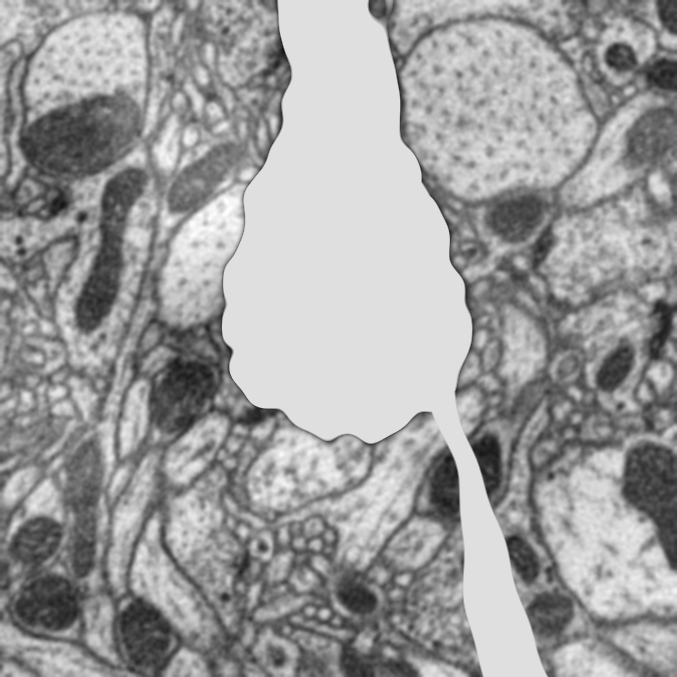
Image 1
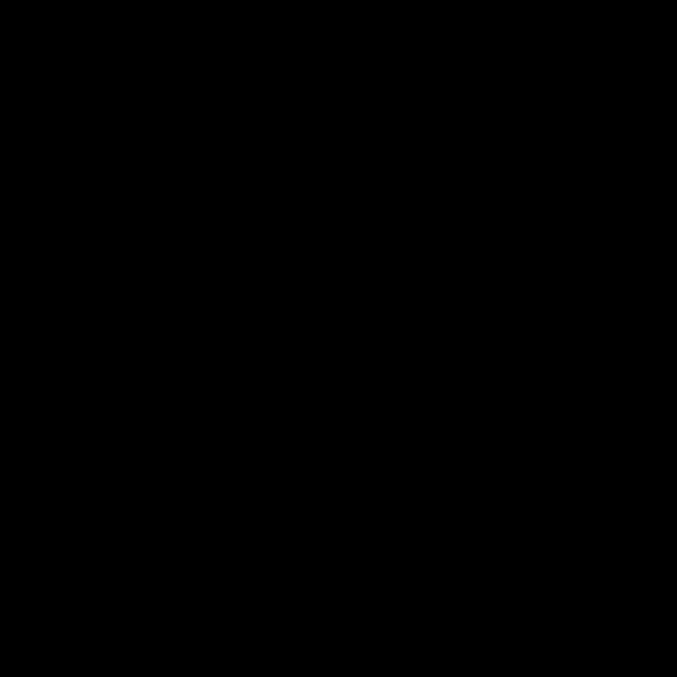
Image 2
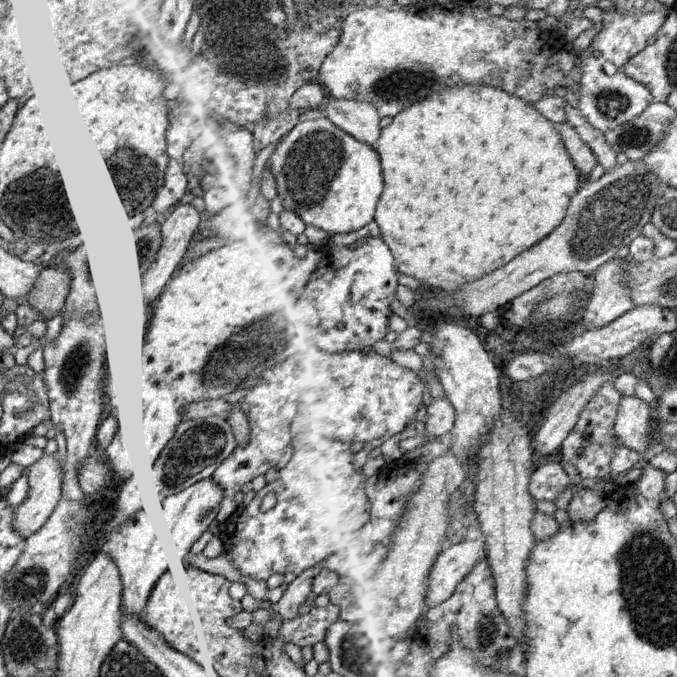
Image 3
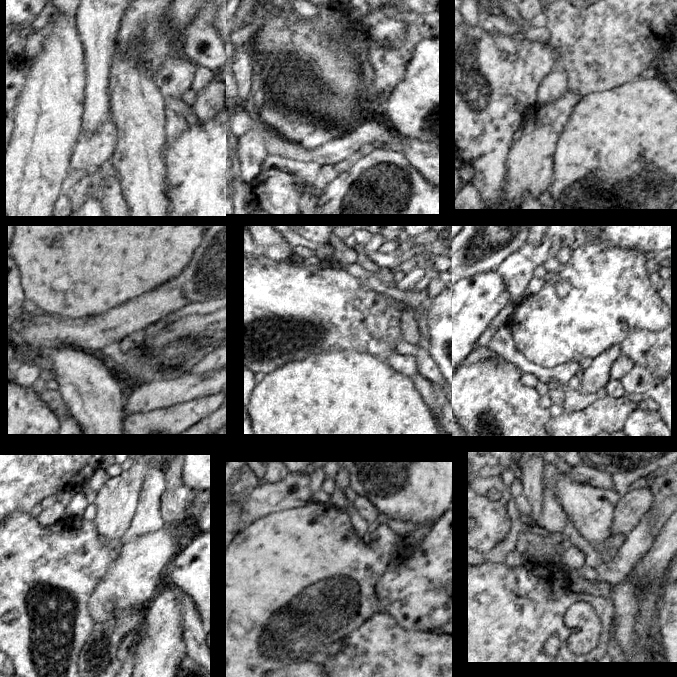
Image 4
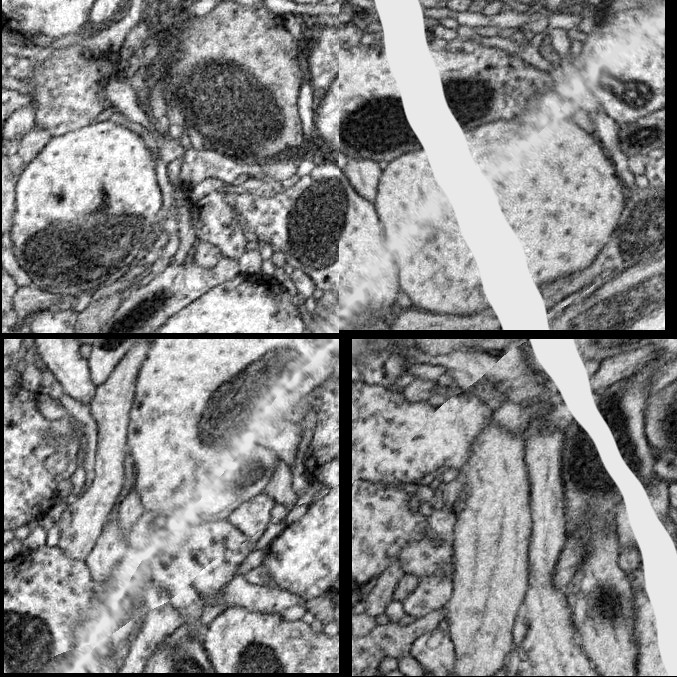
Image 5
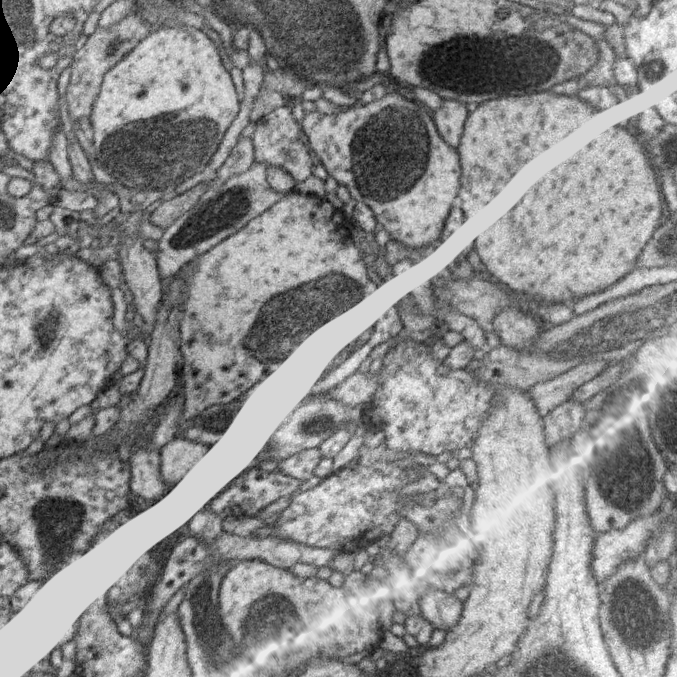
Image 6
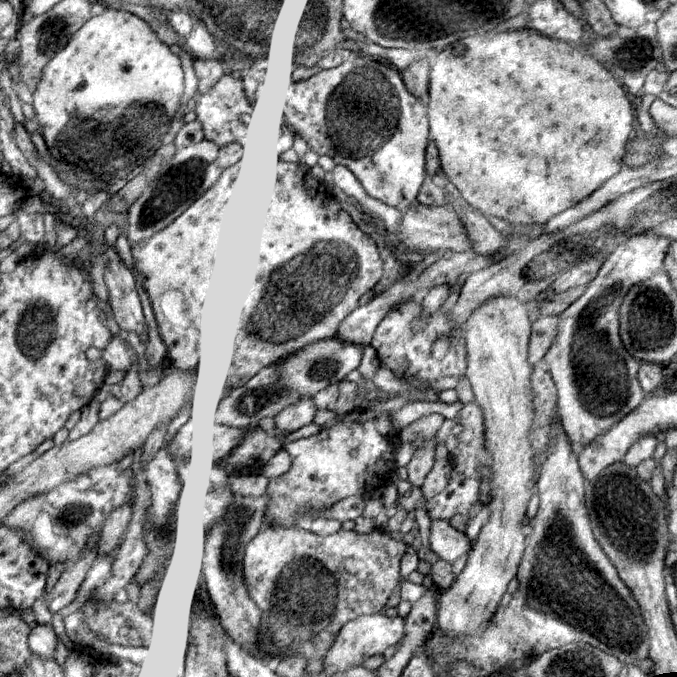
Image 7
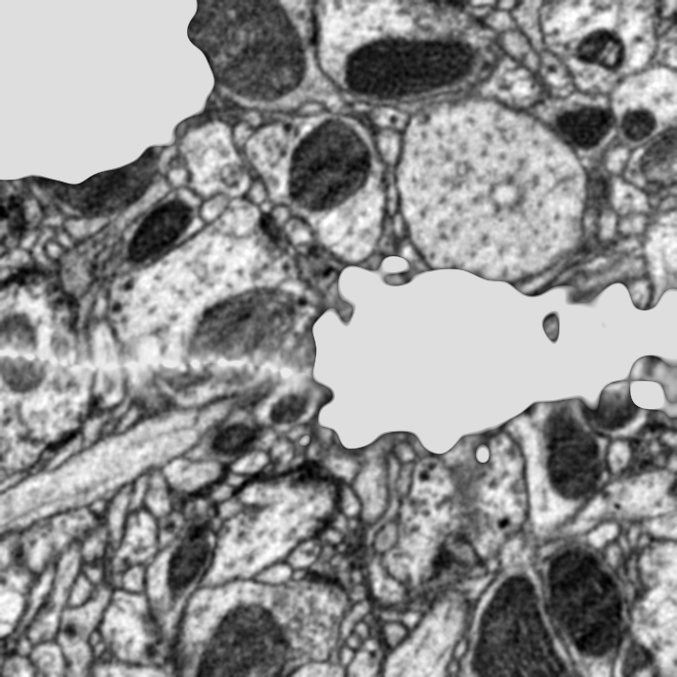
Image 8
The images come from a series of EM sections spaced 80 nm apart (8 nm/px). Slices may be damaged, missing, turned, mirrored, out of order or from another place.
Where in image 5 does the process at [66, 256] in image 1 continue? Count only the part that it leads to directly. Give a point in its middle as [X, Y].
[90, 320]

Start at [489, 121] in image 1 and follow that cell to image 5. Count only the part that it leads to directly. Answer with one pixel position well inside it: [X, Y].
[516, 196]

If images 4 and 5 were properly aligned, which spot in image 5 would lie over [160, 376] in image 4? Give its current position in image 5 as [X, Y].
[625, 344]

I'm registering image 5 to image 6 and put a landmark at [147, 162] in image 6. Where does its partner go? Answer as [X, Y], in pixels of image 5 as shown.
[68, 264]

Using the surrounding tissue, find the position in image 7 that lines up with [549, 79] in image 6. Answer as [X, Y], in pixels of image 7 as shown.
[508, 12]

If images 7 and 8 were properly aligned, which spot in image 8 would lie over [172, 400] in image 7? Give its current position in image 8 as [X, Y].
[153, 441]

